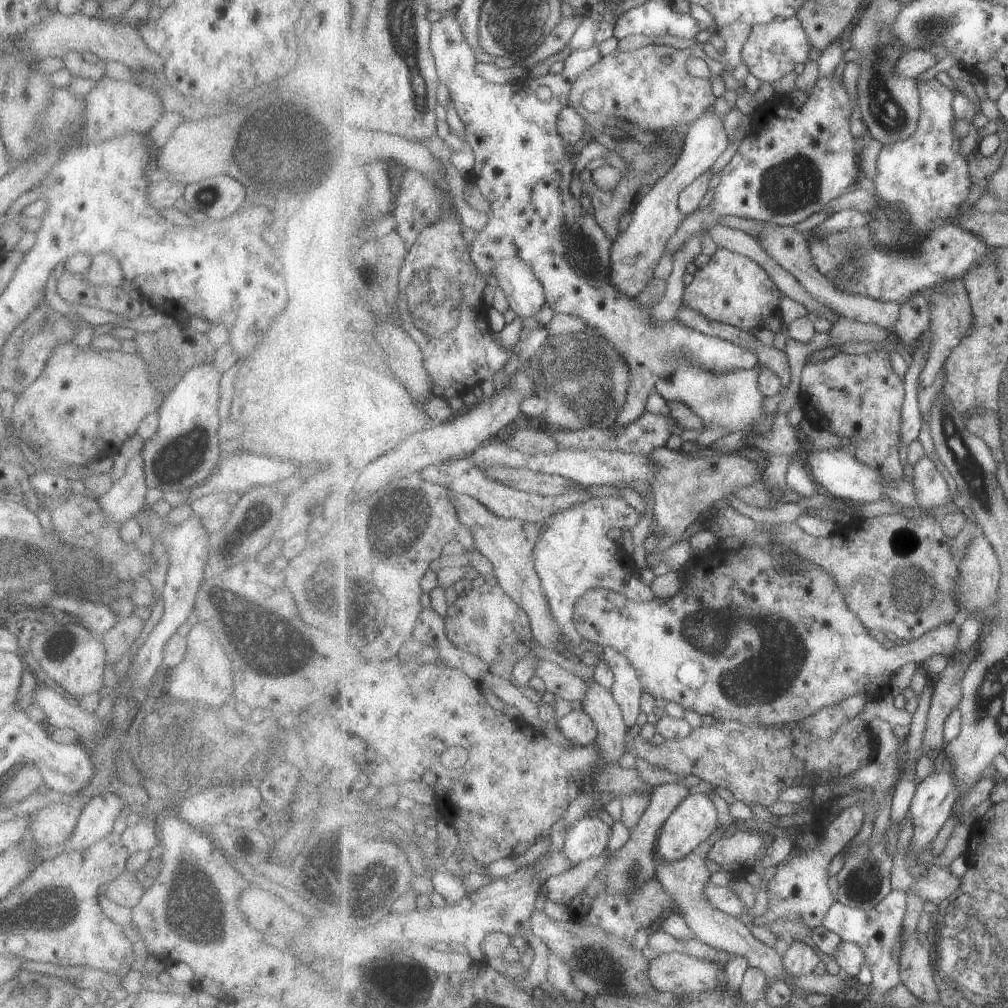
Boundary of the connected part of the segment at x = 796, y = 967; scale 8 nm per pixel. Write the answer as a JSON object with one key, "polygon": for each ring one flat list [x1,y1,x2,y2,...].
{"polygon":[[792,940,789,950,783,958,789,974,796,978,811,975,818,968,818,964,823,961,816,950,819,949,799,940]]}

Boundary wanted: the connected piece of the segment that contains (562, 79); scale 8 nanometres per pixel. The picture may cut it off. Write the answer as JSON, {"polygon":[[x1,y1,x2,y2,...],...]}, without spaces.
{"polygon":[[456,12,444,15,442,20,433,24,433,39,431,42,434,54,438,60,438,68,441,78,449,90,454,92,458,112,462,114,464,122,470,122,472,146,478,154,478,164,471,178,475,185,492,200,493,211,489,212,491,219,482,232,472,243,471,259,478,264,480,271,492,276,492,270,509,258,519,258,528,262,534,272,538,274,544,283,547,292,547,302,554,310,555,315,568,314,579,316,588,323,591,331,605,335,616,348,626,356,626,360,632,364,632,386,629,390,629,400,622,408,622,414,618,416,618,422,614,428,626,428,638,422,646,411,650,394,656,391,657,384,664,376,670,377,680,368,708,368,716,366,718,370,750,370,756,368,761,362,760,350,756,348,744,348,720,337,713,337,699,331,694,331,688,326,678,324,672,319,669,322,656,318,650,314,646,306,637,297,620,294,616,286,612,284,612,248,615,240,612,240,604,227,598,224,598,220,592,214,587,214,582,206,582,200,574,196,572,182,574,182,574,170,580,154,576,152,573,144,566,142,566,138,560,132,560,116,562,110,571,105,572,90,580,76,592,68,596,62,600,62,604,56,619,50,619,38,614,36,602,44,596,44,588,50,580,50,568,57,561,73,548,73,542,78,520,80,520,82,498,83,486,80,484,76,478,78,474,74,476,61,475,48,470,44,462,24,456,16]]}

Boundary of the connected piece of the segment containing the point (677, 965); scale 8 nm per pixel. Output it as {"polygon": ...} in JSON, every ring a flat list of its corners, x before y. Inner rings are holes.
{"polygon":[[682,952,658,955,650,962,648,972,654,988,679,997,716,990,726,981,721,964]]}

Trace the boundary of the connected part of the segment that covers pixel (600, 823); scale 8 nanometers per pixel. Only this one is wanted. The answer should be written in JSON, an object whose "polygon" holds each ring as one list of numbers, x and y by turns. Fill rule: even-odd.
{"polygon":[[590,811,580,820,576,819,567,832,563,850,572,866,598,858,608,848,612,828,600,818,598,813,598,811]]}

